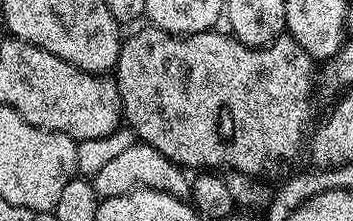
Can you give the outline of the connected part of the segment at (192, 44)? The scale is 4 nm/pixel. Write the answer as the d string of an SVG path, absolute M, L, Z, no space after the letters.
M149 25L143 26L143 31L138 31L134 36L127 38L123 42L118 54L118 66L116 68L116 82L118 84L118 96L122 99L122 113L125 126L134 132L141 142L152 145L168 161L177 163L183 169L198 167L194 169L225 169L239 170L240 173L251 177L258 177L258 174L265 169L269 163L274 163L277 159L290 159L302 147L302 134L306 131L306 126L310 123L310 94L316 87L316 61L288 33L282 34L278 39L274 39L267 47L245 47L245 45L233 35L223 33L218 29L209 31L197 31L191 35L173 35L167 31L162 31L159 27Z

